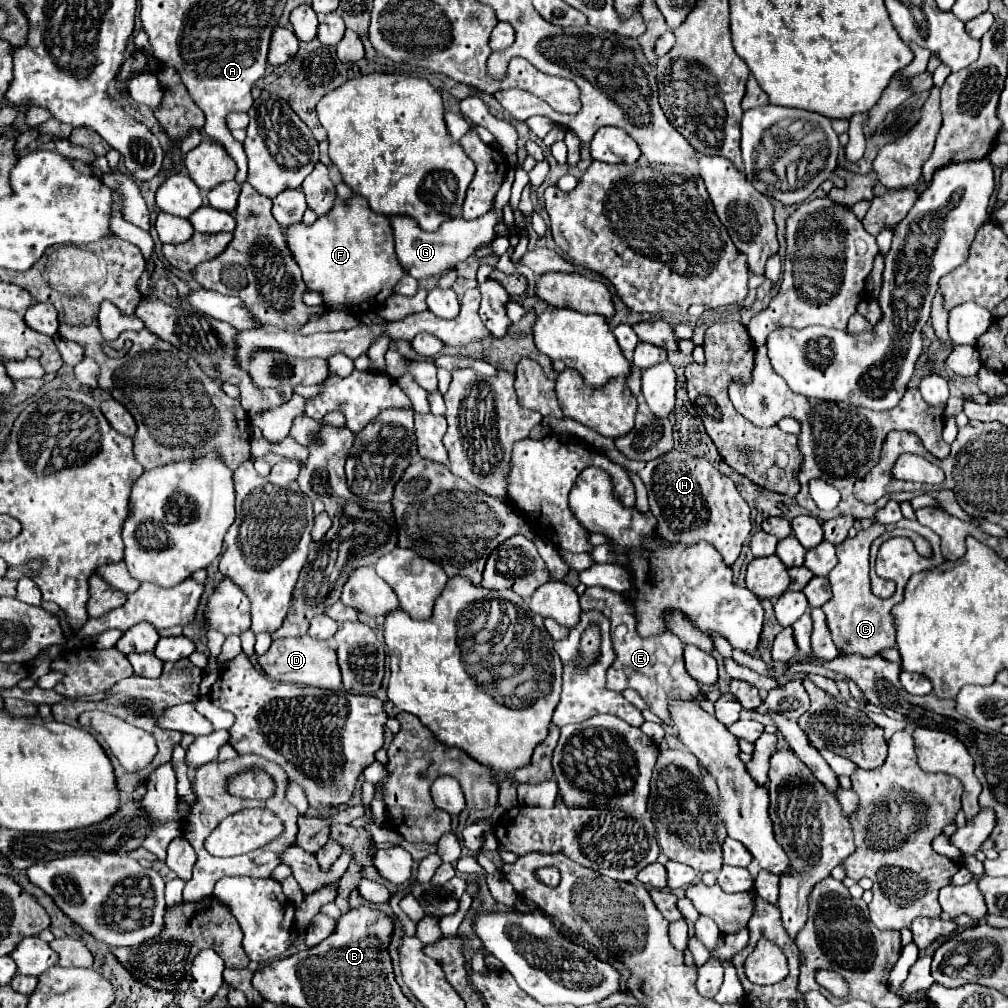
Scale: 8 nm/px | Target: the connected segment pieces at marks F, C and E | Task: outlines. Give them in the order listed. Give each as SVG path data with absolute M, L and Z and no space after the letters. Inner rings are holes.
M354 194L350 200L336 198L332 210L326 212L324 216L320 216L312 226L306 226L304 222L296 222L294 226L284 228L284 238L286 238L286 244L288 244L296 264L302 270L302 280L306 284L306 290L320 292L324 304L334 310L348 310L352 306L362 306L370 298L378 298L380 292L382 292L382 298L386 298L394 292L396 282L402 276L406 276L406 272L394 252L390 218L374 214L370 210L368 202L358 194Z
M870 526L868 530L860 530L854 538L846 538L846 542L836 546L838 564L828 574L832 598L822 606L826 614L826 622L832 634L832 640L840 654L862 654L862 656L876 656L884 648L896 648L896 634L894 634L894 618L890 610L902 602L904 586L896 588L896 594L888 600L882 600L872 594L870 590L870 576L868 576L868 562L870 562L870 544L896 526Z
M594 586L594 588L588 588L580 596L580 606L584 610L602 610L602 614L606 614L606 618L612 624L612 642L614 642L614 650L616 650L618 658L608 670L606 688L610 688L614 692L616 692L616 688L618 690L634 688L648 702L650 710L656 716L660 716L664 722L670 722L668 704L672 698L682 696L682 700L696 700L700 696L698 682L684 668L684 658L682 658L684 644L680 642L680 638L672 632L642 638L636 632L636 610L634 610L634 604L630 602L630 598L626 598L618 592L612 592L608 588Z

